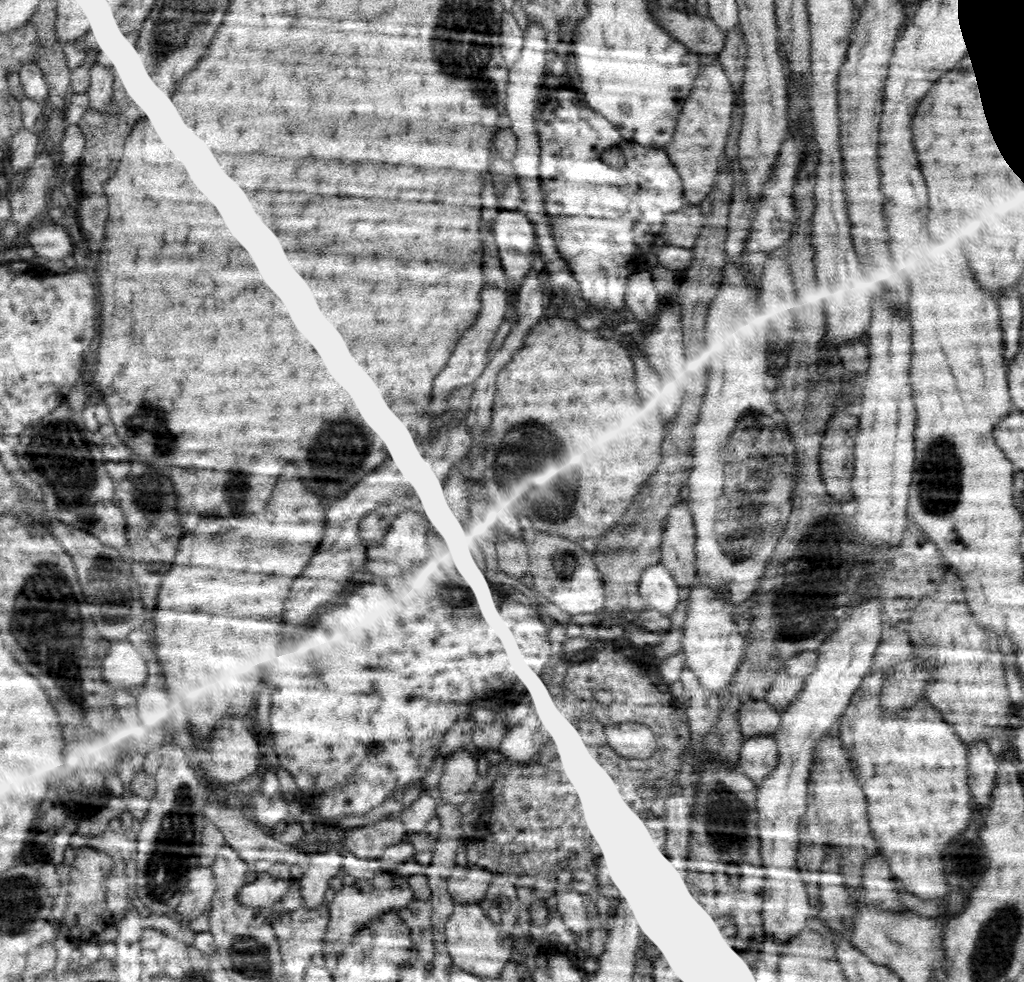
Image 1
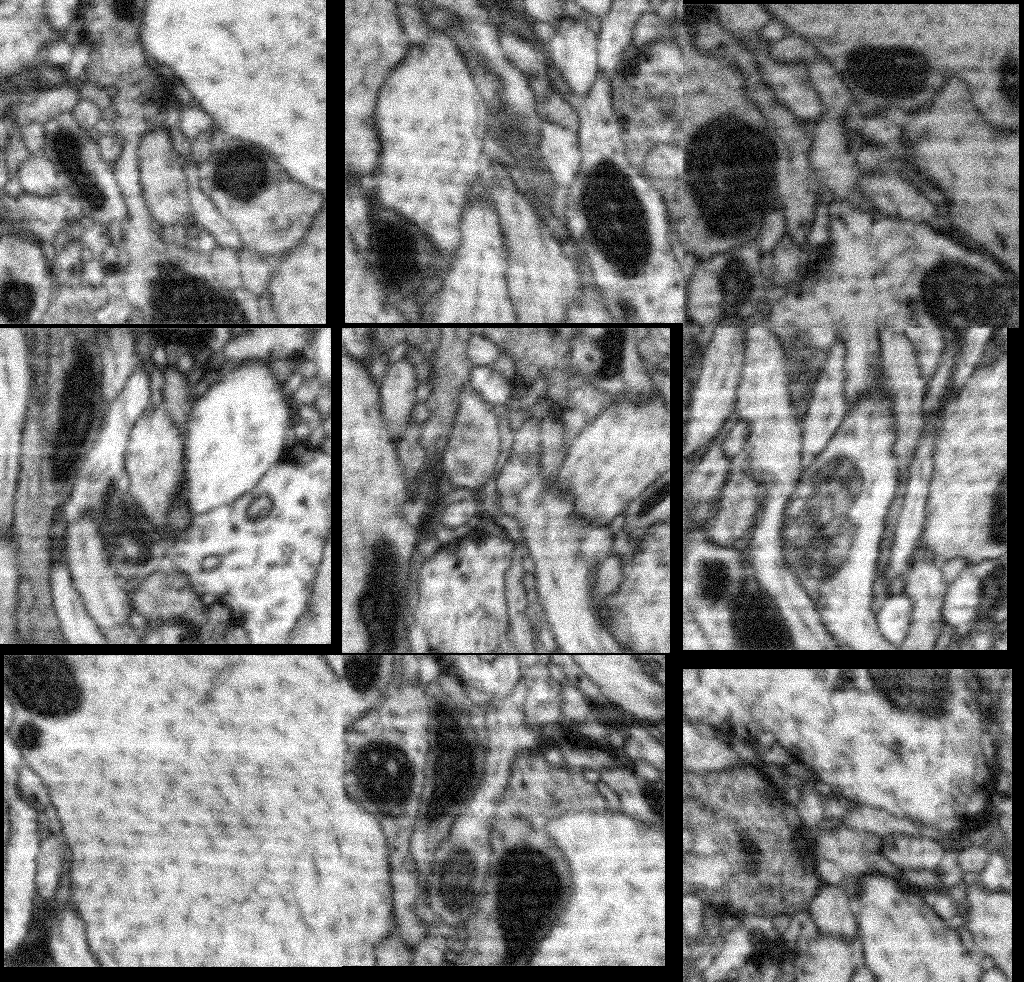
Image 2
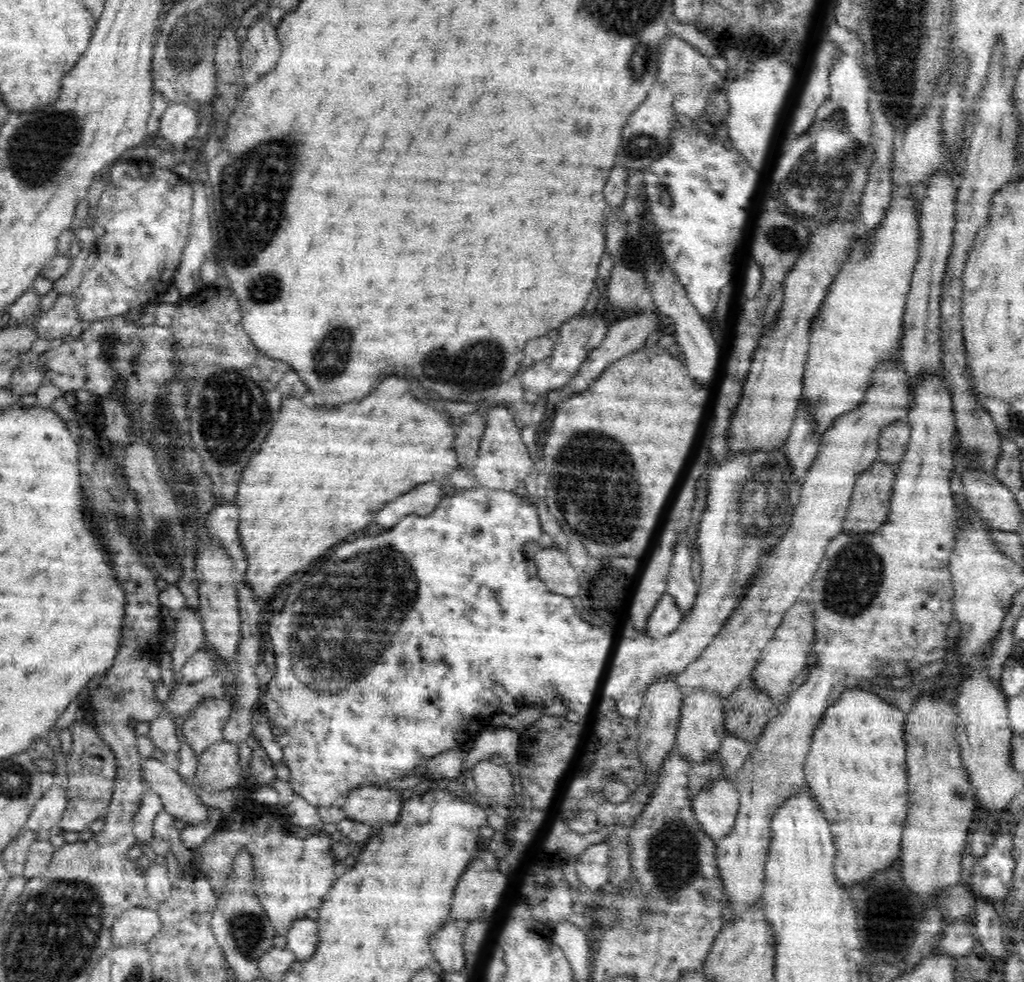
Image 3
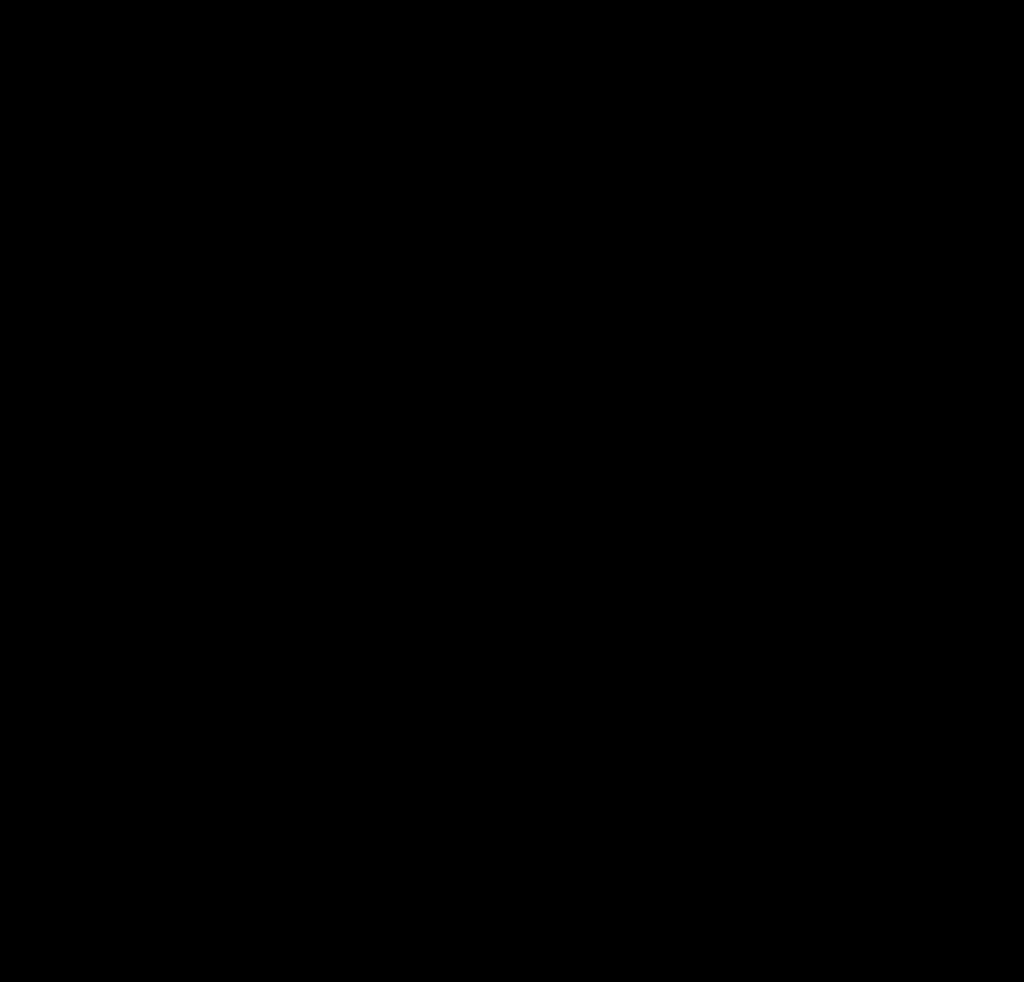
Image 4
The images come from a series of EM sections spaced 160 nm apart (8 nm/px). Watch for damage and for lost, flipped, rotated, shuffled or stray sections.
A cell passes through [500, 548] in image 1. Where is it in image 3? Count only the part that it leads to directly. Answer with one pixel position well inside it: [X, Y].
[558, 576]

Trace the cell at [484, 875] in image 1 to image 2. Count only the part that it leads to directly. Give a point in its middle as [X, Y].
[831, 910]

